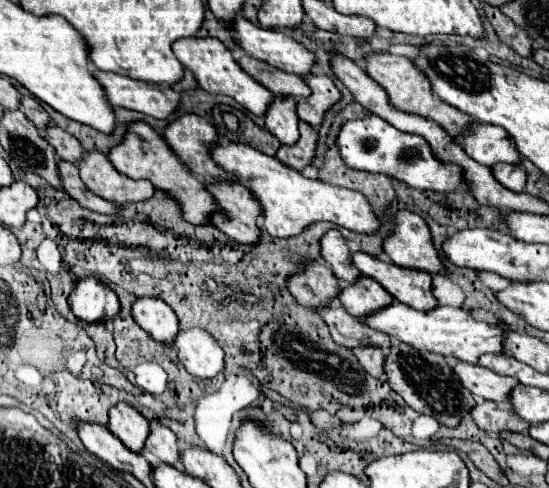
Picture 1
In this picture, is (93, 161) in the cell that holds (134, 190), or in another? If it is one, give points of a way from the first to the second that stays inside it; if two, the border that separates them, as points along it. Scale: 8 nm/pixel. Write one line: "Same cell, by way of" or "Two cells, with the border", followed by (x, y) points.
Same cell, by way of (123, 180)

